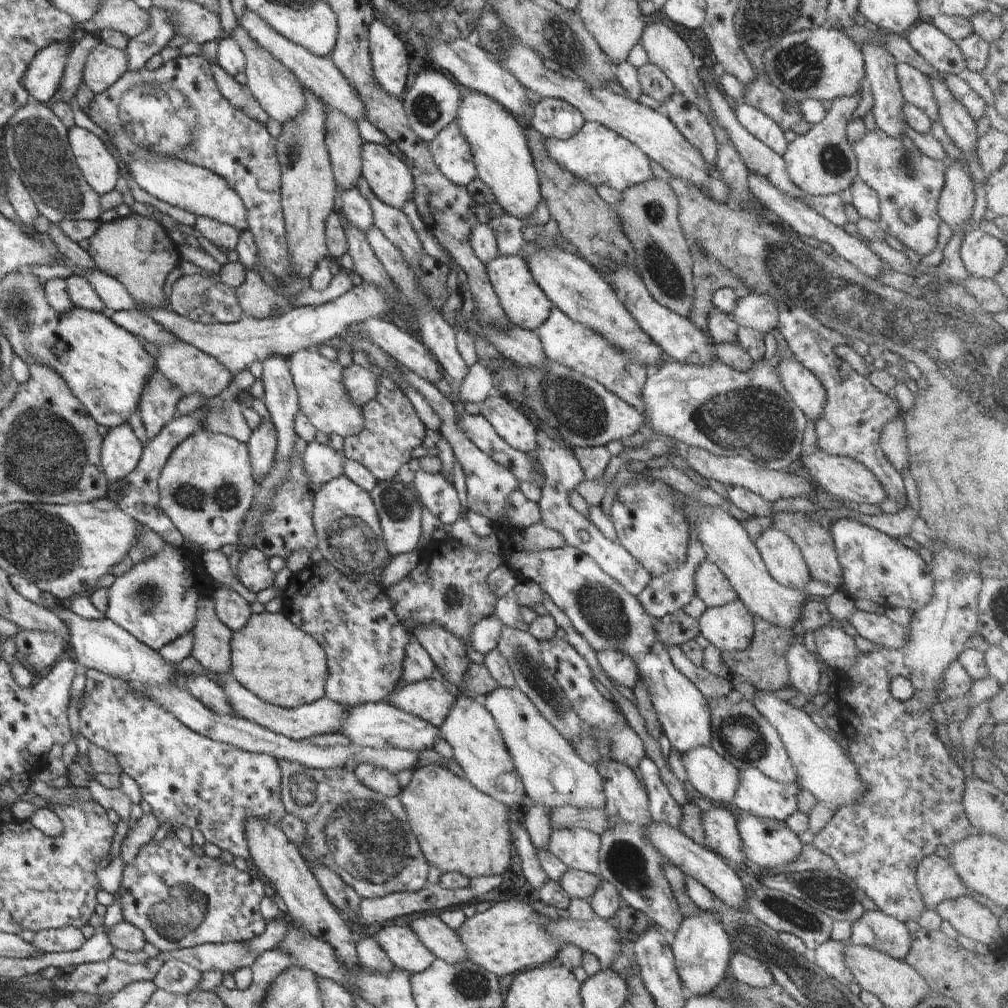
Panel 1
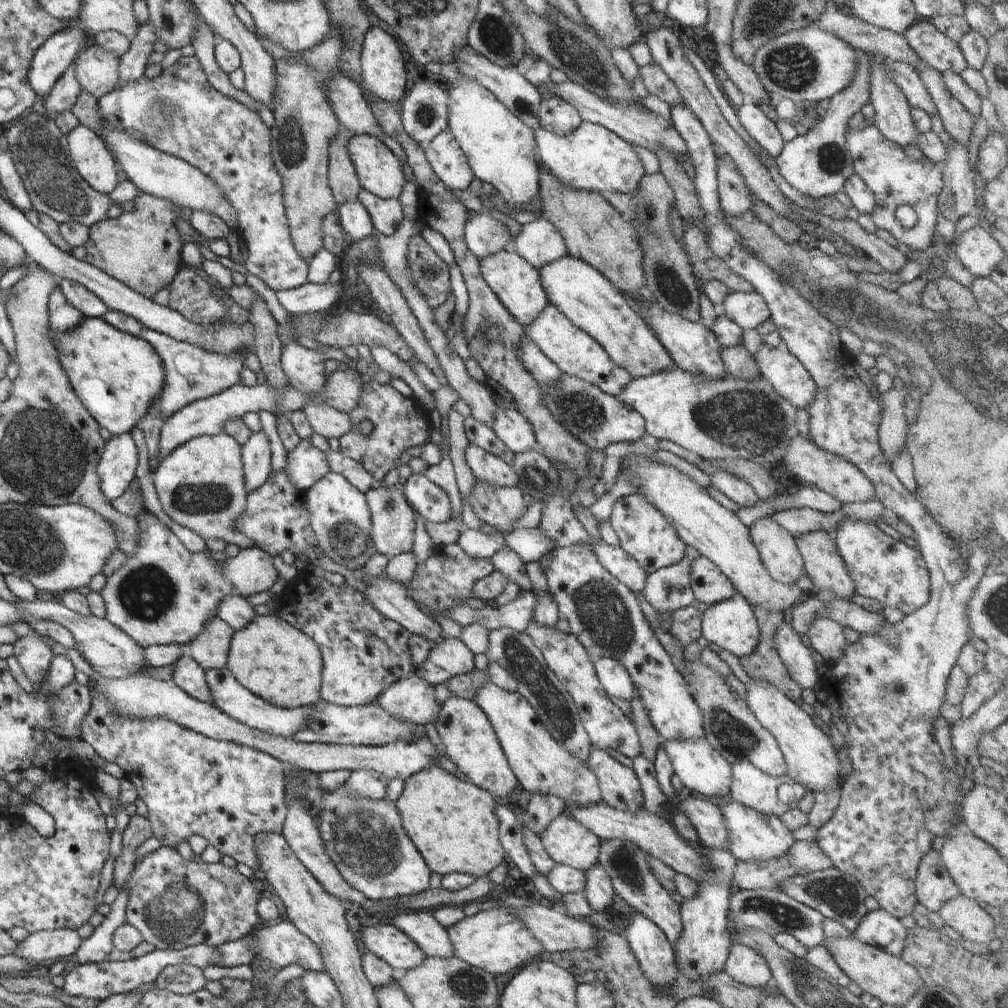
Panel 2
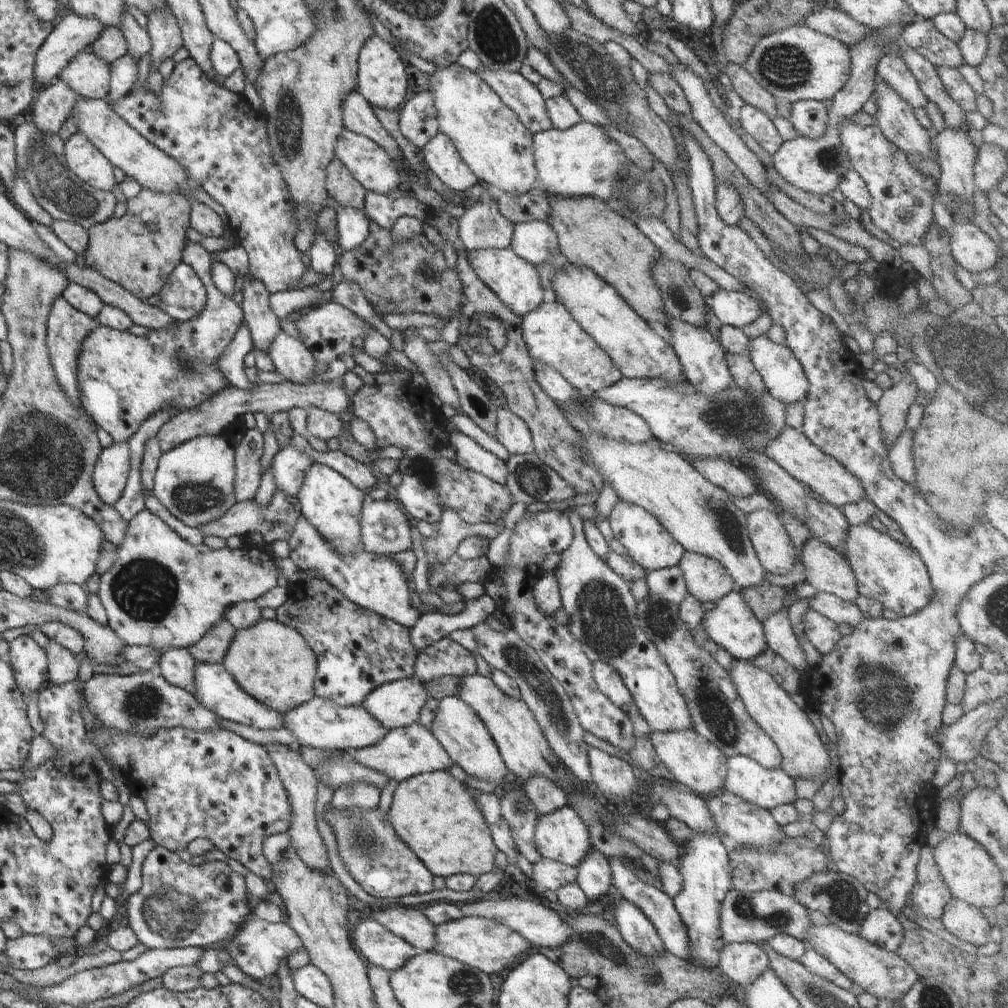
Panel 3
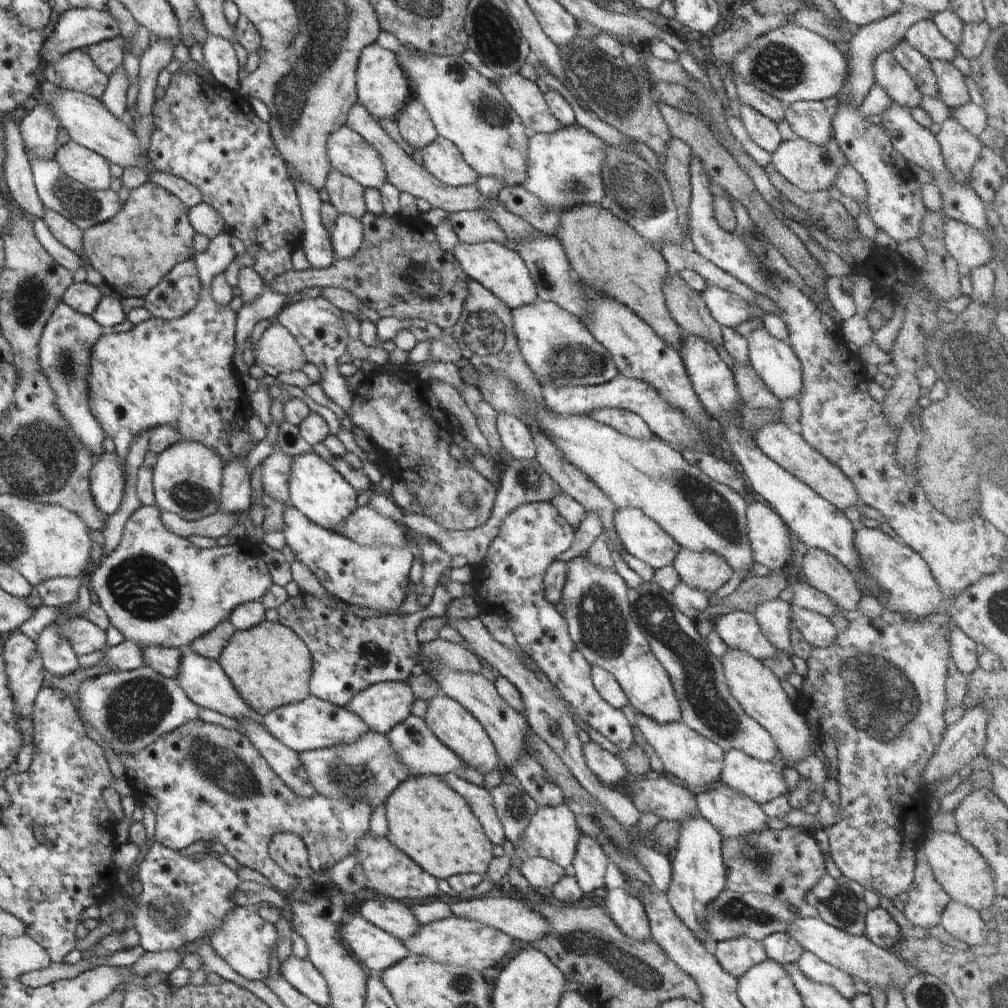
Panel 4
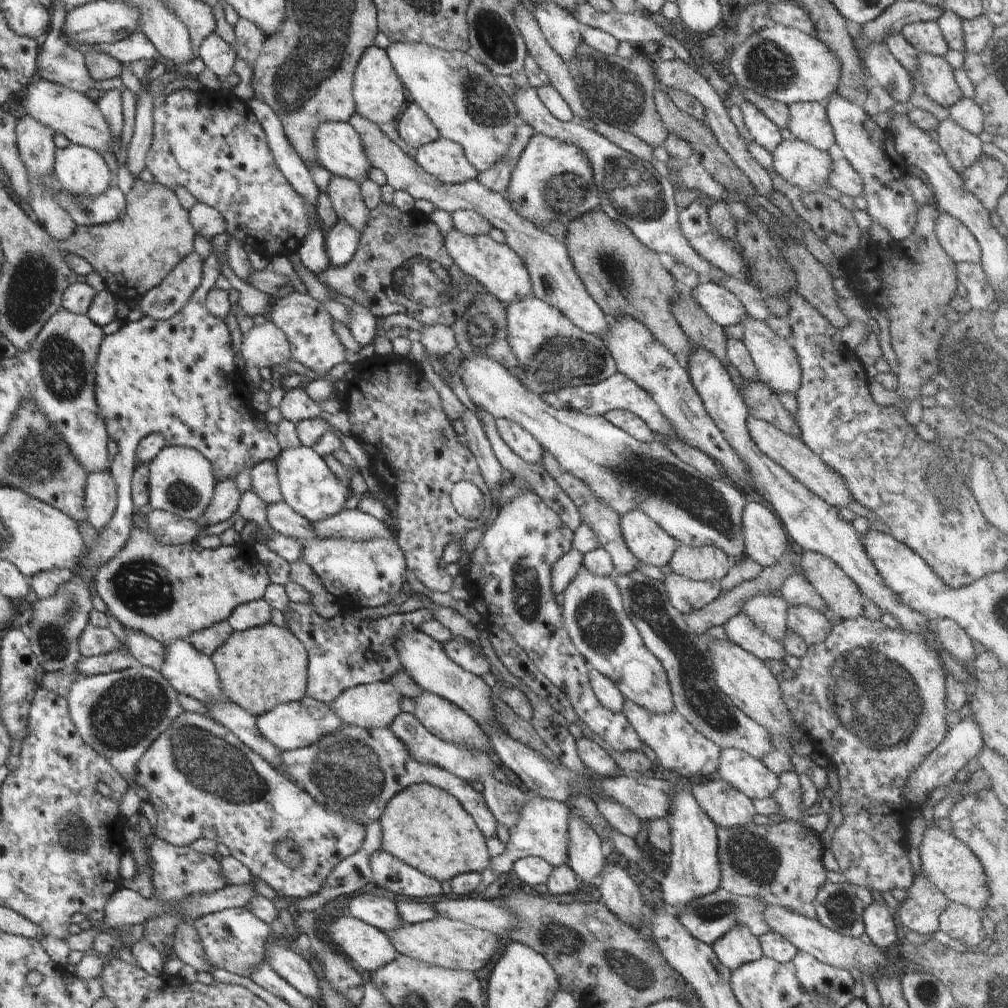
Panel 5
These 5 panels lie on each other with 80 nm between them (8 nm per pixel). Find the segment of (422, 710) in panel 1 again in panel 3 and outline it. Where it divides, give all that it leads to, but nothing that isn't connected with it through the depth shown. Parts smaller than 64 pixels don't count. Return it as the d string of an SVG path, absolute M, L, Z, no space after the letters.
M412 676L379 686L360 705L392 730L418 723L429 698L423 683Z

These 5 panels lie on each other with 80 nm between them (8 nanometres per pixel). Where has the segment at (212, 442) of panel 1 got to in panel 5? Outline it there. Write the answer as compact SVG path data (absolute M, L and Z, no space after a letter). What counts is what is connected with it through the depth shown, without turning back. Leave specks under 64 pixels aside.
M167 445L149 462L148 476L148 498L151 508L192 521L202 518L217 484L210 462L202 457L198 450L174 445Z

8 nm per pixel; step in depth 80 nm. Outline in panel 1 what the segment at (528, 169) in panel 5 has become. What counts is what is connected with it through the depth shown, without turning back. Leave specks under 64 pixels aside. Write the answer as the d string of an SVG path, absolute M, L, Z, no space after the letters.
M586 121L578 134L572 138L560 140L557 138L545 138L548 154L566 170L575 176L583 178L594 188L596 185L605 184L622 192L628 186L637 185L654 178L650 158L640 150L632 141L624 138L615 130L603 124Z

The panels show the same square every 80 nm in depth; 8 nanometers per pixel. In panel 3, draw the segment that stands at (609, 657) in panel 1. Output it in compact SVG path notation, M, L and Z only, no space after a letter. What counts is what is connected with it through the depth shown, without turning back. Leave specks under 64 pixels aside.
M606 661L593 662L593 677L602 694L605 694L617 707L623 704L629 705L633 701L619 672Z

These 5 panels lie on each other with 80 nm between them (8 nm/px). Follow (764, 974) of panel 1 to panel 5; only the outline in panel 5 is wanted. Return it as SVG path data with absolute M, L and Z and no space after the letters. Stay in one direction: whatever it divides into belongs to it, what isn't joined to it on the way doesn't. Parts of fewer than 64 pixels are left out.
M736 924L732 930L728 930L711 948L720 963L729 970L763 958L758 938L742 924Z

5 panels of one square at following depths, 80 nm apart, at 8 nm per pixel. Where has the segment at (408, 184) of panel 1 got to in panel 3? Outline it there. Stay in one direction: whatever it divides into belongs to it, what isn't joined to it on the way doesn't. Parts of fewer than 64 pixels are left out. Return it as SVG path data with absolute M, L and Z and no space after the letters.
M344 130L334 143L335 156L348 168L350 174L367 190L385 197L401 187L401 176L395 167L393 158L372 139Z

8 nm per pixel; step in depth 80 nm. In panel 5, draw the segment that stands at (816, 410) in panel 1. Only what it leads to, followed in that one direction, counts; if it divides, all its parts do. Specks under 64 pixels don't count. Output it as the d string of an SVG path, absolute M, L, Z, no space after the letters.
M746 315L740 324L744 328L742 342L751 355L756 370L758 370L759 381L768 385L776 394L795 394L800 386L801 369L798 356L791 346L790 340L778 336L764 321L751 318L749 315Z

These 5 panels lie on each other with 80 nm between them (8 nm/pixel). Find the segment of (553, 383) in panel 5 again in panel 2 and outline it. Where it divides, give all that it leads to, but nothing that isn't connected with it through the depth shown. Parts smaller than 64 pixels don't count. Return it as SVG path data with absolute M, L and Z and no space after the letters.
M546 306L538 318L530 322L526 333L562 373L581 378L612 396L619 395L635 379L608 356L595 338L578 328L557 306Z

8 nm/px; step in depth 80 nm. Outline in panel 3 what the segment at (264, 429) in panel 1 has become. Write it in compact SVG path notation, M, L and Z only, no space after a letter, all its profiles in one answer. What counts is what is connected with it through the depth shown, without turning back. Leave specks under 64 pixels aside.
M256 428L247 430L244 438L235 444L235 493L237 502L254 499L260 488L262 472L263 434Z

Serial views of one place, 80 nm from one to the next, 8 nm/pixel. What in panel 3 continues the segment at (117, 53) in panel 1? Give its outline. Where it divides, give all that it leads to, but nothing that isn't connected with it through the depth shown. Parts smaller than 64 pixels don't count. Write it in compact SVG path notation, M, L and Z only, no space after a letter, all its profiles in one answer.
M92 50L78 53L57 76L88 99L106 100L110 92L111 65Z

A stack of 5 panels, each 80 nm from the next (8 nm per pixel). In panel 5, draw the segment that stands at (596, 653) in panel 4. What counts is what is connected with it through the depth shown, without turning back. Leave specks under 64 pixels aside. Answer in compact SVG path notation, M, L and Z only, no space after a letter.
M583 565L578 568L576 576L563 591L562 613L566 632L587 665L604 674L624 698L654 714L675 712L664 668L646 648L642 636L624 610L620 590L614 580L616 575L594 576Z

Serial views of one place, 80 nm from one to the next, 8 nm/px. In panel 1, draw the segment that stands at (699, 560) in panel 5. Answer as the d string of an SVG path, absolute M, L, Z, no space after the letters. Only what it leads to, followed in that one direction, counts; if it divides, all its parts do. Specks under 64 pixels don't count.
M706 558L695 572L695 596L707 607L723 607L739 599L726 575Z

